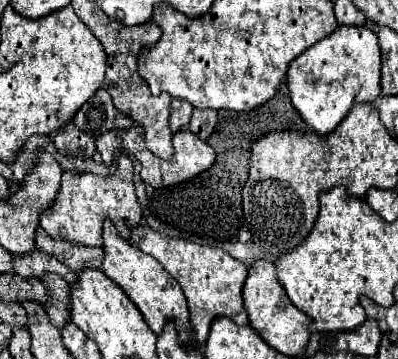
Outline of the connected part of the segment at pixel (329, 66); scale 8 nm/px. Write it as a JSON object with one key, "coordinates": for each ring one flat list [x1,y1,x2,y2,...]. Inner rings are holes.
{"coordinates":[[339,25,329,37,317,41,295,57,287,71,289,97,303,121,319,135,331,133,351,111,355,101,371,103,381,95,381,51,377,35,365,25]]}

